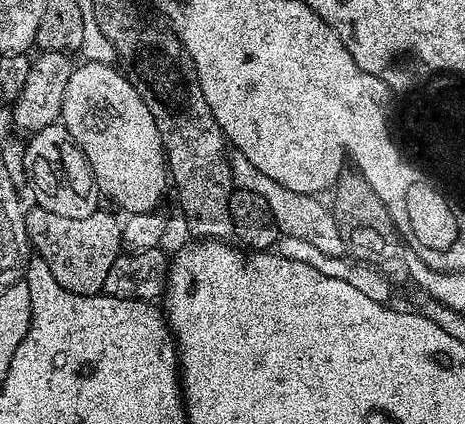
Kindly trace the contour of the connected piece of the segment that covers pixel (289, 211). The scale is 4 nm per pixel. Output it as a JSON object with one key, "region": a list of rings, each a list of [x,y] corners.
{"region":[[[236,149],[230,150],[228,156],[234,188],[259,193],[259,197],[263,197],[263,201],[267,201],[267,205],[271,205],[271,213],[275,213],[277,229],[282,236],[290,235],[291,238],[313,247],[314,252],[323,252],[337,257],[346,254],[347,248],[342,234],[339,233],[338,223],[326,202],[325,204],[320,203],[317,195],[295,193],[295,189],[287,189],[283,185],[279,185],[279,181],[271,181],[271,177],[267,177],[267,173],[255,169],[255,165],[251,165],[251,161],[247,161],[247,157],[243,157],[243,153],[239,153]]]}

